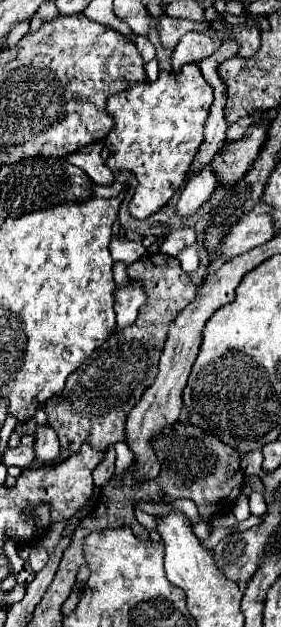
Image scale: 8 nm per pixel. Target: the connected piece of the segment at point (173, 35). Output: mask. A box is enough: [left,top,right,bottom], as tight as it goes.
[157,16,215,48]

